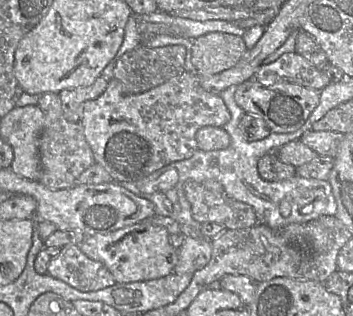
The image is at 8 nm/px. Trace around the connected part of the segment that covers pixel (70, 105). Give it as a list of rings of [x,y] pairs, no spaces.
[[[99,77],[88,87],[62,90],[59,98],[64,117],[72,123],[80,123],[81,104],[98,98],[107,88],[108,81]]]

